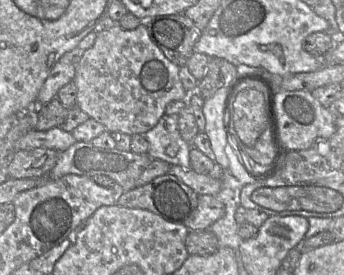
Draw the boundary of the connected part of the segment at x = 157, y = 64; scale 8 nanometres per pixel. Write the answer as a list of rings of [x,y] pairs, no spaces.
[[[143,22],[133,30],[125,30],[120,25],[114,26],[108,30],[97,33],[94,44],[85,51],[79,63],[76,65],[75,77],[73,83],[76,86],[76,106],[79,107],[90,118],[101,123],[110,133],[125,133],[130,136],[134,134],[145,134],[151,130],[165,114],[165,108],[168,103],[176,100],[187,100],[188,92],[184,89],[179,77],[180,67],[169,61],[163,52],[152,42],[147,28]]]

